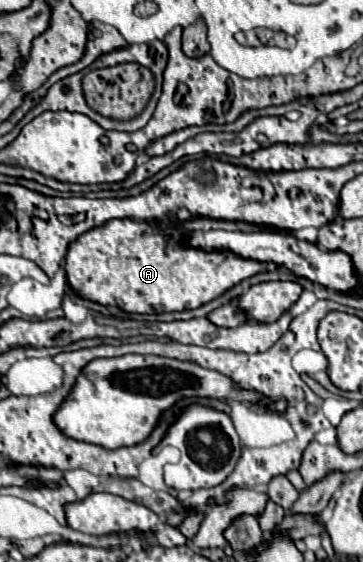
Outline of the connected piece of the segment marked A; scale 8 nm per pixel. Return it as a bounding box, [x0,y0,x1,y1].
[64,219,268,311]

